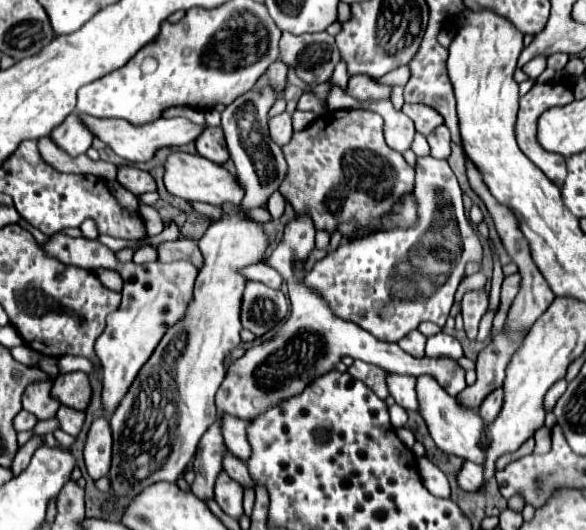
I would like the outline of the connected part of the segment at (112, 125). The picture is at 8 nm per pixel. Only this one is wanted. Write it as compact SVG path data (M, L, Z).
M83 116L83 120L85 120L85 124L89 124L91 132L97 138L101 138L107 146L111 146L115 150L117 156L125 158L131 164L149 160L155 154L155 150L161 148L161 146L189 144L189 142L197 140L197 136L207 128L207 124L199 126L199 124L193 124L187 118L157 118L157 120L153 120L149 124L143 124L143 126L133 126L125 120L99 120L99 118L93 118L93 116Z

